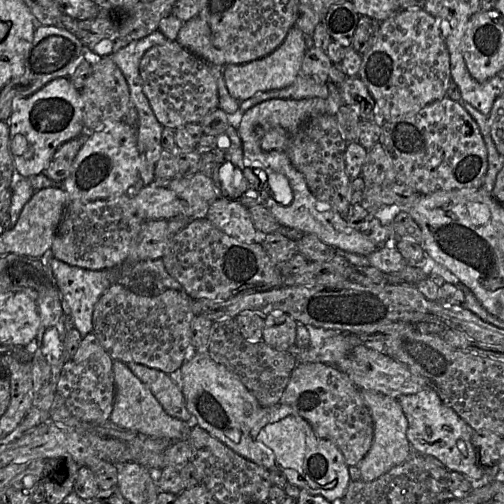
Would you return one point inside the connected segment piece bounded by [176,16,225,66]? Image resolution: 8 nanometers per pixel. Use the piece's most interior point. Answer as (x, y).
(195, 35)

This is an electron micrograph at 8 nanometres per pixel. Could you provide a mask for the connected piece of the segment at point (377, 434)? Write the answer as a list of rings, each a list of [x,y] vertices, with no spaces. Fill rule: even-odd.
[[[361,390],[361,395],[373,420],[374,438],[371,448],[357,465],[364,482],[371,482],[389,470],[404,463],[413,453],[407,438],[408,421],[398,399],[369,390]]]

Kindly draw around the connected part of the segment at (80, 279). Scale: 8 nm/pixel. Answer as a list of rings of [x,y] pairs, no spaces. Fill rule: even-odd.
[[[53,256],[50,258],[50,267],[56,280],[57,288],[64,303],[64,313],[70,313],[74,320],[74,327],[85,336],[93,331],[93,310],[101,295],[115,282],[120,282],[126,287],[134,287],[136,279],[142,274],[153,274],[161,282],[160,286],[166,289],[182,290],[181,284],[174,279],[164,267],[162,259],[125,261],[111,269],[90,270],[69,265]]]

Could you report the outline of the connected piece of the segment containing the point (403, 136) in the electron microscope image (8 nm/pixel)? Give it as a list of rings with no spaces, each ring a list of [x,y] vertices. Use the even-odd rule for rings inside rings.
[[[447,96],[426,105],[417,113],[398,117],[395,121],[382,122],[379,142],[392,160],[396,172],[396,182],[411,187],[421,195],[437,191],[478,188],[484,182],[488,158],[479,126],[460,102]]]

